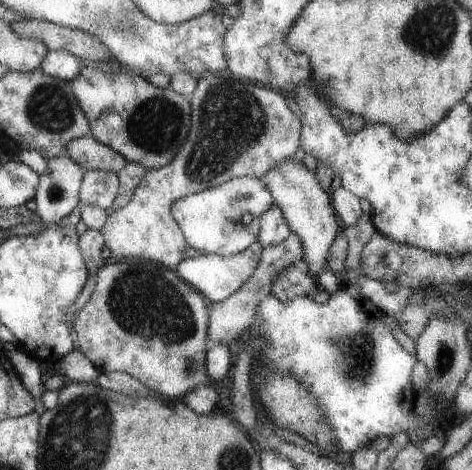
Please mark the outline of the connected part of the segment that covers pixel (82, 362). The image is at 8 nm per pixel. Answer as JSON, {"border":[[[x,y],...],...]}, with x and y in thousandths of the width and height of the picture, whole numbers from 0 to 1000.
{"border":[[[159,738],[123,762],[110,781],[110,794],[167,815],[197,815],[208,796],[197,774]]]}

